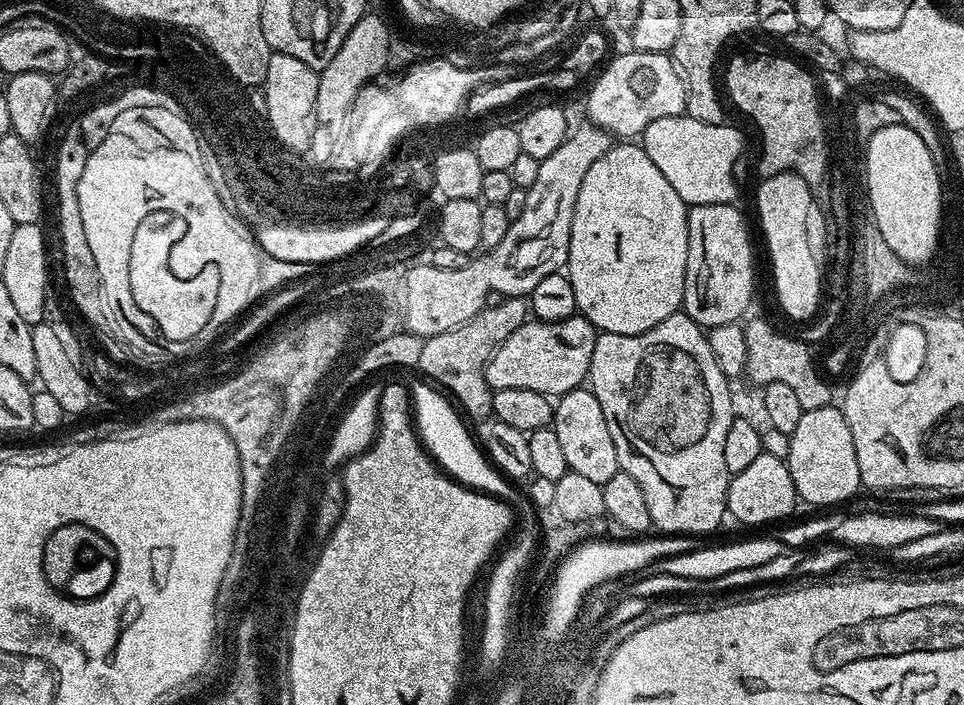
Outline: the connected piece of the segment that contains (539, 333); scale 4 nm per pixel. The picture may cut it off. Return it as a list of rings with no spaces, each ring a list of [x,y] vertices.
[[[579,314],[564,320],[530,318],[488,360],[488,384],[494,390],[534,390],[549,398],[565,396],[587,381],[597,335],[597,328]]]

